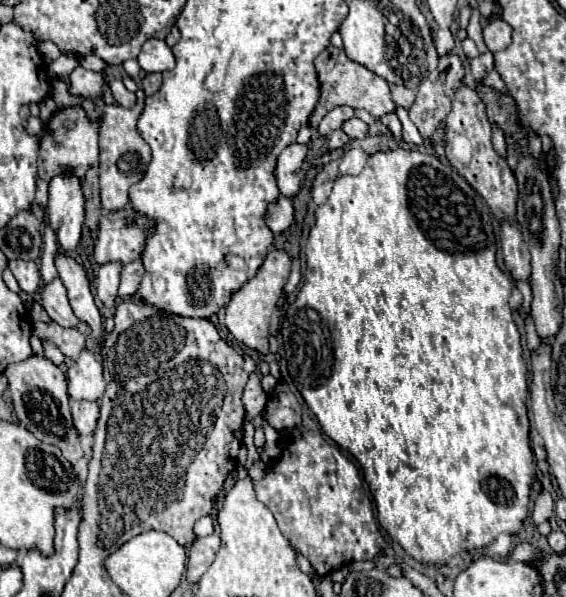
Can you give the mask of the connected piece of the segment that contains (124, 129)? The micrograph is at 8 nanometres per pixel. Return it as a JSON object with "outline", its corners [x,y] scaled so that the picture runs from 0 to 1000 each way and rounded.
{"outline":[[[244,149],[244,173],[233,183],[212,176],[187,176],[177,206],[177,333],[184,353],[212,353],[226,340],[226,313],[254,296],[265,273],[265,246],[240,219],[240,203],[254,179],[254,156]]]}

